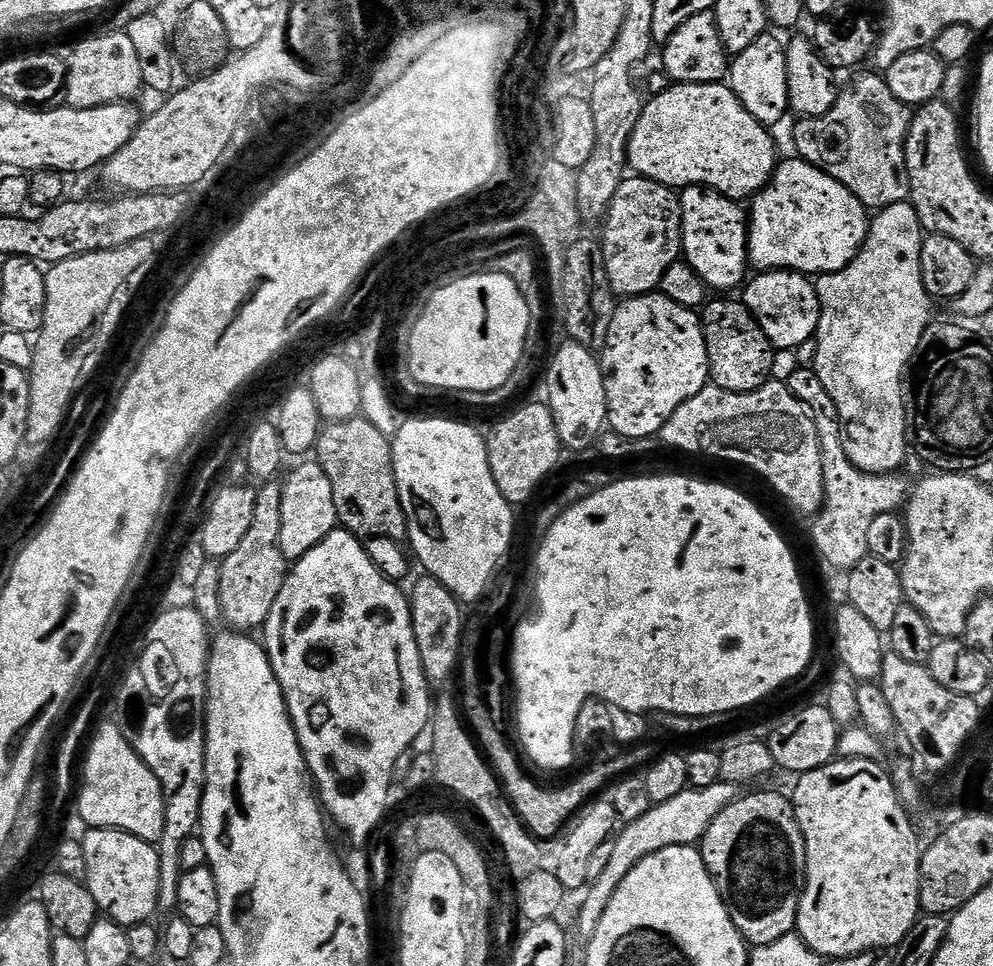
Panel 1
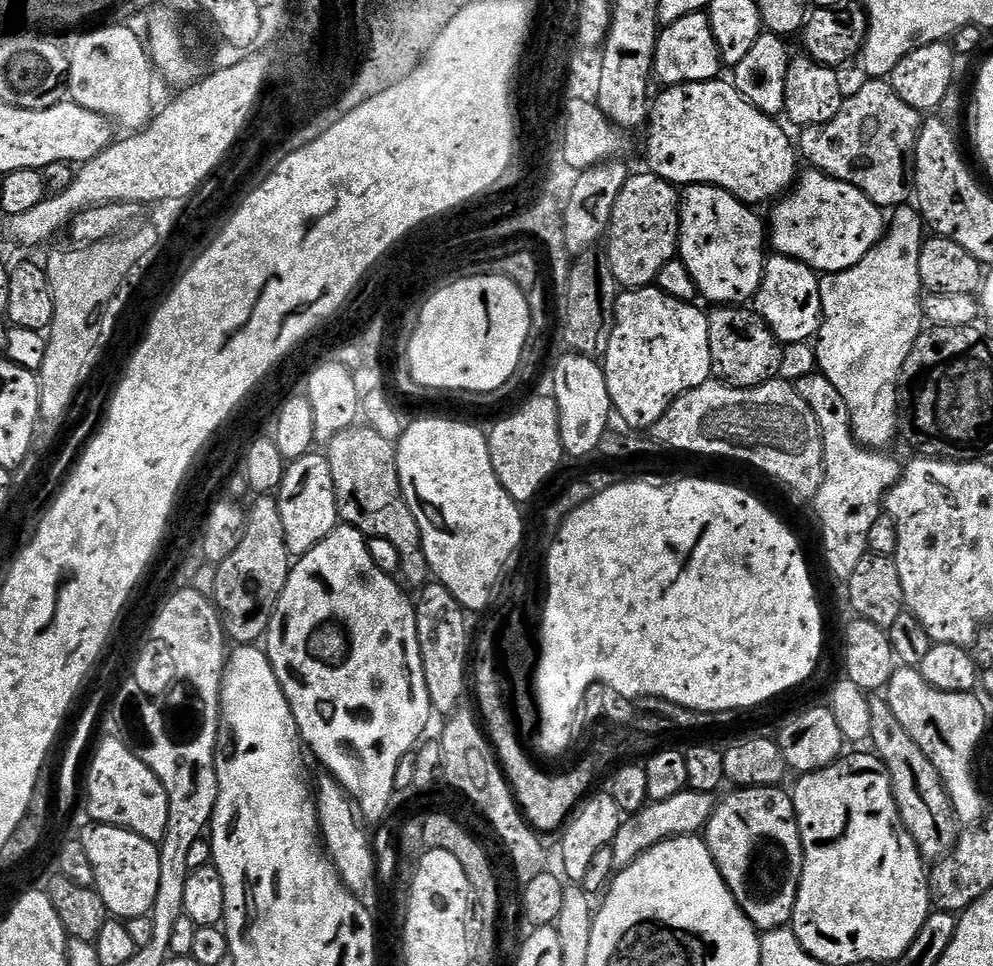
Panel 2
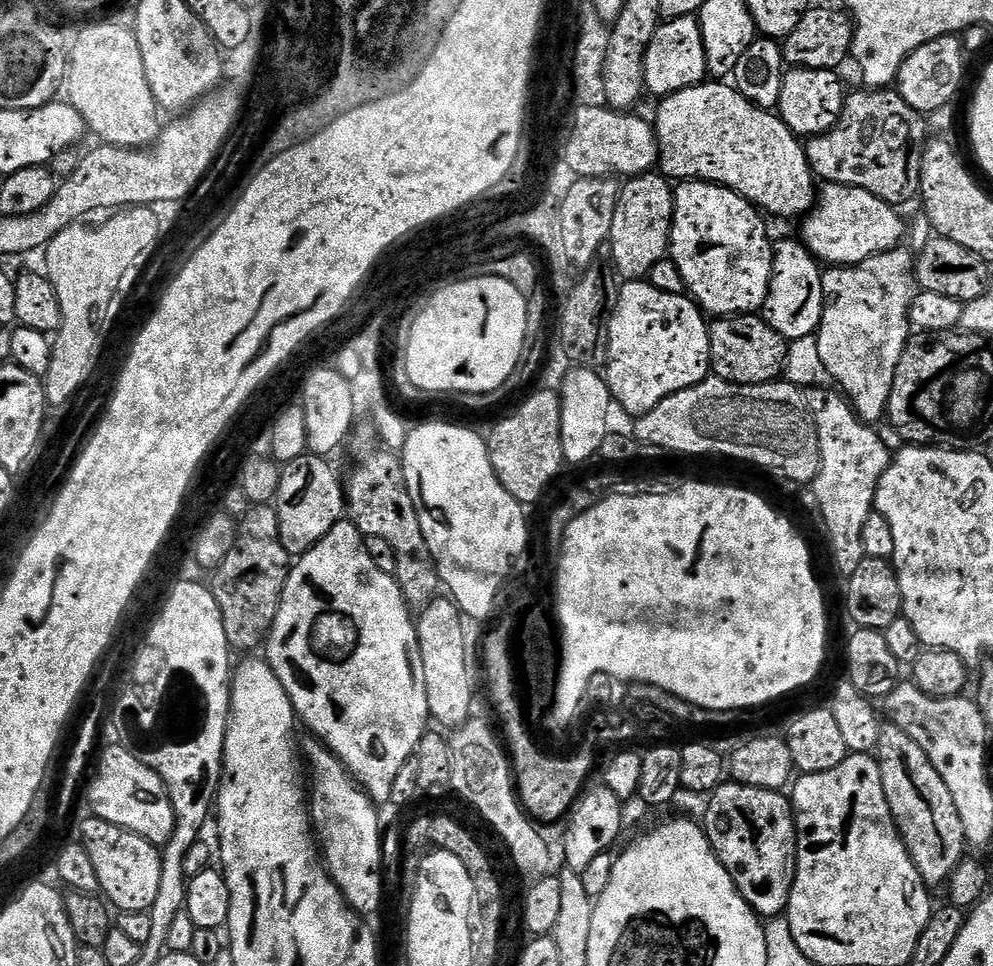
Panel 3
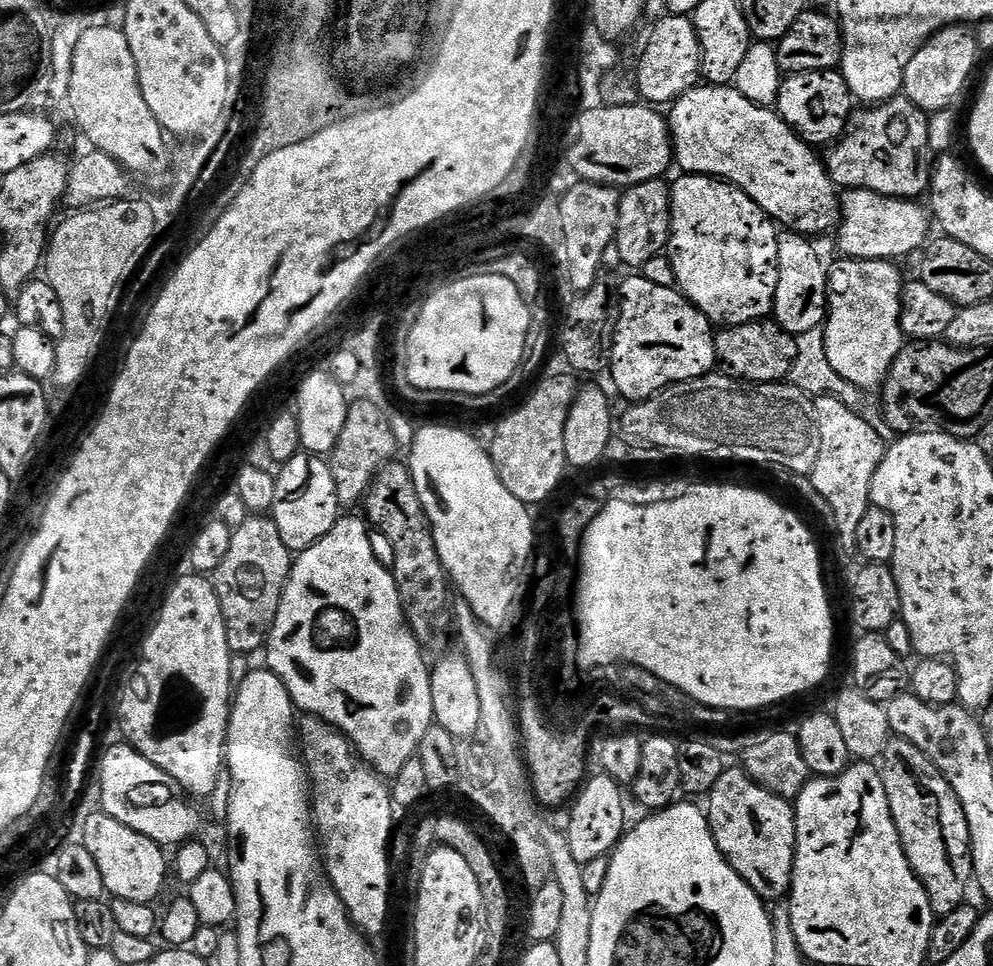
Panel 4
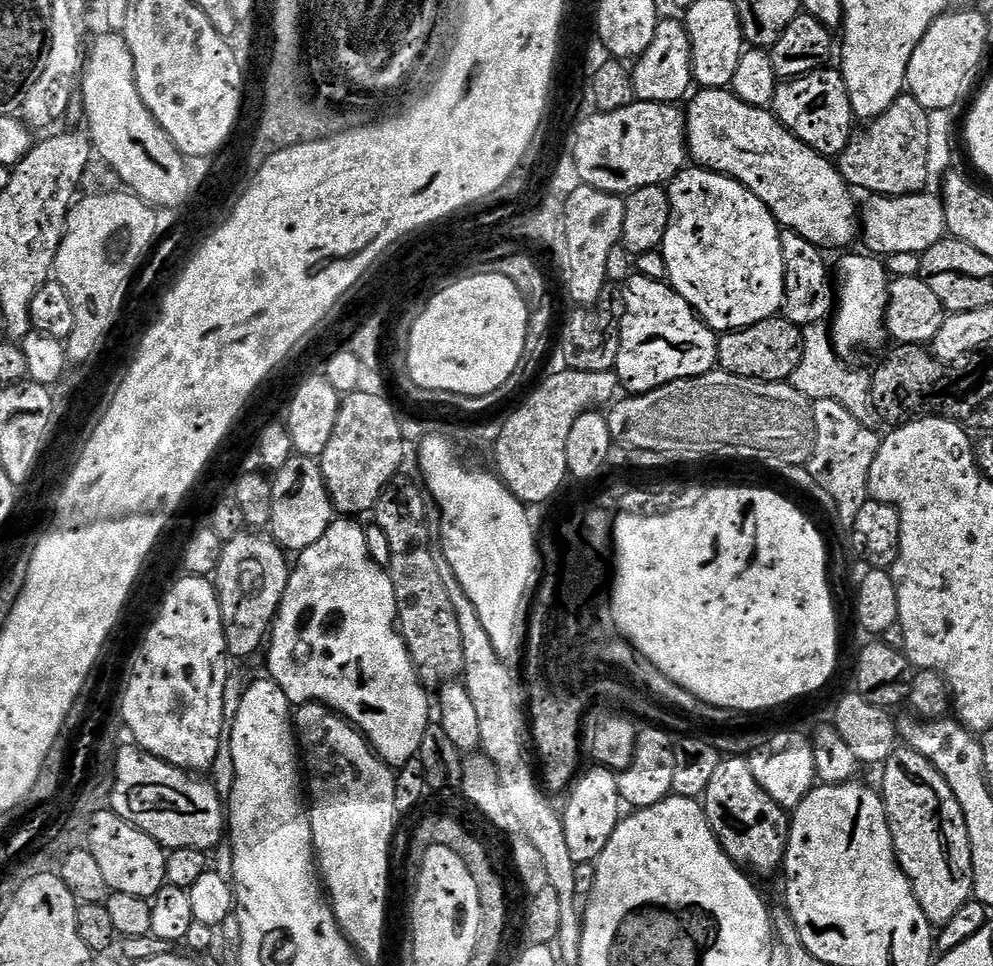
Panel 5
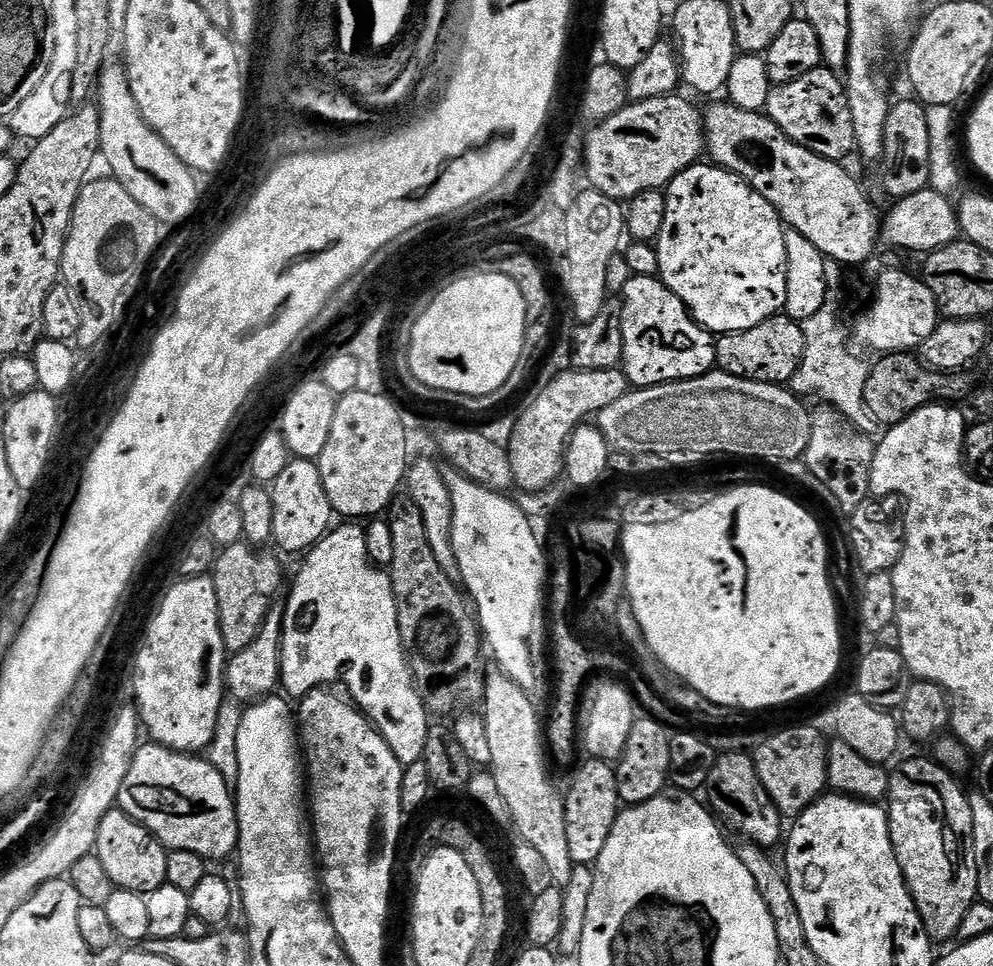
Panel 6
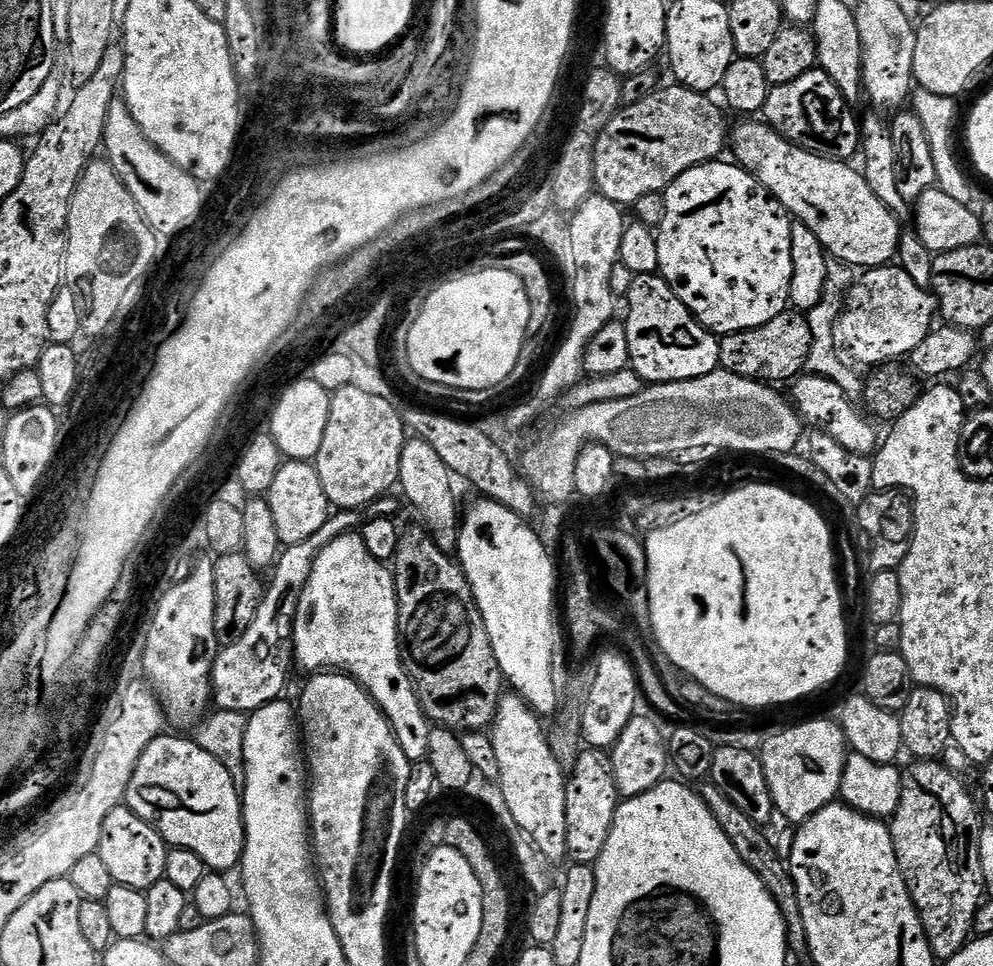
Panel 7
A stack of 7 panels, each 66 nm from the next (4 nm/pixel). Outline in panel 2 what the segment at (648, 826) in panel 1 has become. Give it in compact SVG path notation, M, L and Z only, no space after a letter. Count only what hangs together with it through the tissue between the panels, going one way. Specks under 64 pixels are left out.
M685 790L674 794L674 798L666 798L666 802L649 802L642 810L625 815L618 826L618 834L614 834L612 853L614 869L629 868L646 850L658 846L671 836L694 836L708 827L708 819L718 803L717 797L710 792Z

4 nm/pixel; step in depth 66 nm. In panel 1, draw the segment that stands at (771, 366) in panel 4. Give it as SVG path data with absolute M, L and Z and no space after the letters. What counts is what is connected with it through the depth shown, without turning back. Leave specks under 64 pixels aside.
M709 299L702 309L702 323L708 374L715 387L731 392L753 392L772 380L775 351L770 338L766 338L762 326L758 326L754 314L750 314L743 302Z

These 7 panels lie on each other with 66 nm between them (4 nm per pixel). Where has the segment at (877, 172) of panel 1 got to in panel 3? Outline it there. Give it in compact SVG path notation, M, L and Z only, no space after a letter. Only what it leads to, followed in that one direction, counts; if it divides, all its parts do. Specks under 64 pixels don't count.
M863 91L845 99L842 114L829 132L807 141L812 175L829 184L861 188L893 206L915 201L929 125L921 112L901 98L899 91Z

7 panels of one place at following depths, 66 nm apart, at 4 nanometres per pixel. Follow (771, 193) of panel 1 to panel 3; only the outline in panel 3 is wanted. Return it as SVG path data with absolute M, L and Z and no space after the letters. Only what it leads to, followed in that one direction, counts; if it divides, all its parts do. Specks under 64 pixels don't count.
M825 183L814 207L803 217L799 239L817 260L828 266L857 264L897 247L904 236L904 220L891 204L861 188Z

